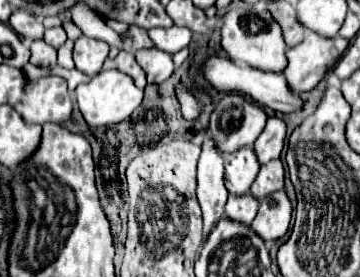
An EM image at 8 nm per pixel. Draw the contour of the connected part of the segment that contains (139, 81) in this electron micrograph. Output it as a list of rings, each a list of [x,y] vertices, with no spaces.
[[[120,50],[120,54],[114,60],[106,60],[104,68],[116,68],[116,70],[132,76],[132,80],[134,80],[134,84],[138,88],[142,88],[142,90],[146,88],[146,74],[138,66],[138,62],[136,62],[136,58],[134,58],[134,54],[130,50]]]

